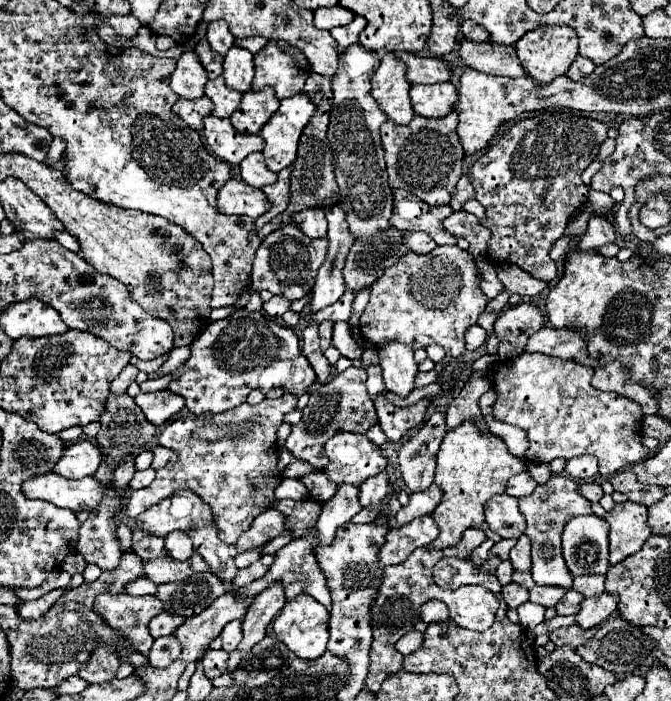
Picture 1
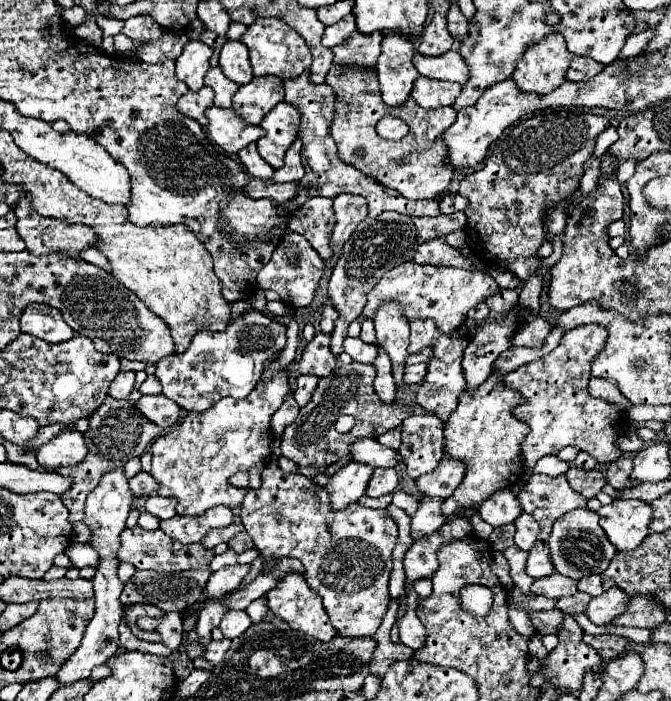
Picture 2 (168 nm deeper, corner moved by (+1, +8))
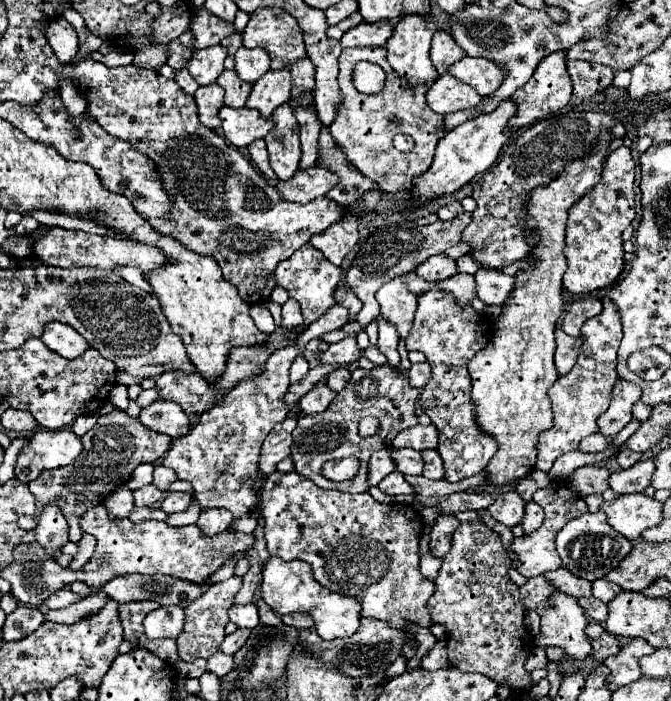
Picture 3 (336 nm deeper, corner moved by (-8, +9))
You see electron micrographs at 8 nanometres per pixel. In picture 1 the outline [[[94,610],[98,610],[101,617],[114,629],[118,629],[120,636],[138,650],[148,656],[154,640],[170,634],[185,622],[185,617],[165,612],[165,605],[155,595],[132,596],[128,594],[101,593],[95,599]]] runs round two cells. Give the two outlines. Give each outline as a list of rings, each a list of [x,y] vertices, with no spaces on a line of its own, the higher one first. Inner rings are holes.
[[[101,593],[95,599],[94,610],[98,610],[110,626],[118,629],[126,643],[148,656],[155,640],[150,635],[149,623],[165,612],[165,605],[155,595]]]
[[[162,612],[160,616],[154,617],[149,623],[150,635],[153,639],[159,639],[170,634],[185,622],[185,617],[173,613]]]

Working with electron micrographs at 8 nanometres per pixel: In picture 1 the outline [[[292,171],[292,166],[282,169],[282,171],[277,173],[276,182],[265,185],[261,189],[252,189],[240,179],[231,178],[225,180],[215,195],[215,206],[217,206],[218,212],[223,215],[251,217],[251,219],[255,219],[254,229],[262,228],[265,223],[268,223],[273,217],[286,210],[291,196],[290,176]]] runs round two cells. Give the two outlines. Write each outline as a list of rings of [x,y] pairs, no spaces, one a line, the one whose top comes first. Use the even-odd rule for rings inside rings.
[[[292,166],[282,169],[282,171],[277,173],[276,182],[261,188],[268,203],[271,205],[263,215],[259,215],[254,221],[254,229],[262,228],[265,223],[268,223],[273,217],[276,217],[286,210],[291,196],[290,176],[292,171]]]
[[[235,178],[225,180],[215,195],[215,206],[223,215],[239,215],[256,220],[270,205],[261,189],[252,189]]]

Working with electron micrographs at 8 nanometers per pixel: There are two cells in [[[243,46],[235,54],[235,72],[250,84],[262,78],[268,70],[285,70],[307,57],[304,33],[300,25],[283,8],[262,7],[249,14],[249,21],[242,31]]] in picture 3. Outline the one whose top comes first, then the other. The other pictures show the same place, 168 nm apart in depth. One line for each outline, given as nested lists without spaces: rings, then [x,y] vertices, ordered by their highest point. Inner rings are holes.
[[[262,7],[249,14],[249,21],[242,31],[243,46],[246,48],[262,48],[270,55],[271,70],[285,70],[296,62],[307,57],[304,33],[300,25],[283,8]]]
[[[241,46],[235,54],[235,72],[244,82],[252,85],[271,70],[270,63],[270,55],[262,48]]]

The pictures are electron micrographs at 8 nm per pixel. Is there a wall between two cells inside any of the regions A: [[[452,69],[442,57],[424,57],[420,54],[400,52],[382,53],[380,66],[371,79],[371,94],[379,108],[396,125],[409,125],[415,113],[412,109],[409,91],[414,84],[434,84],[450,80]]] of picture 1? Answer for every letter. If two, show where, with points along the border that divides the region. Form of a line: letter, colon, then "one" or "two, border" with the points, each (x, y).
A: two, border (397, 54), (396, 56), (404, 66), (405, 78), (411, 85)

